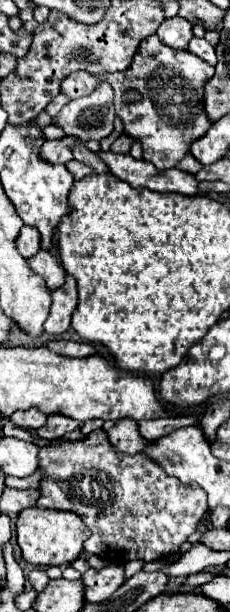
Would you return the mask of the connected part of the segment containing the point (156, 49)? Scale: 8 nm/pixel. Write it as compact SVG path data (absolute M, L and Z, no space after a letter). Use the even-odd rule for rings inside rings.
M150 36L142 40L128 70L114 74L74 72L64 78L62 94L68 98L82 98L96 90L100 82L110 82L116 92L114 106L116 114L124 122L124 132L142 144L146 162L152 162L158 170L170 170L190 152L190 144L202 138L212 124L204 110L204 84L212 76L214 68L202 58L194 56L188 50L174 50L170 46L164 46L158 36ZM128 90L136 90L142 100L126 100L124 94Z

